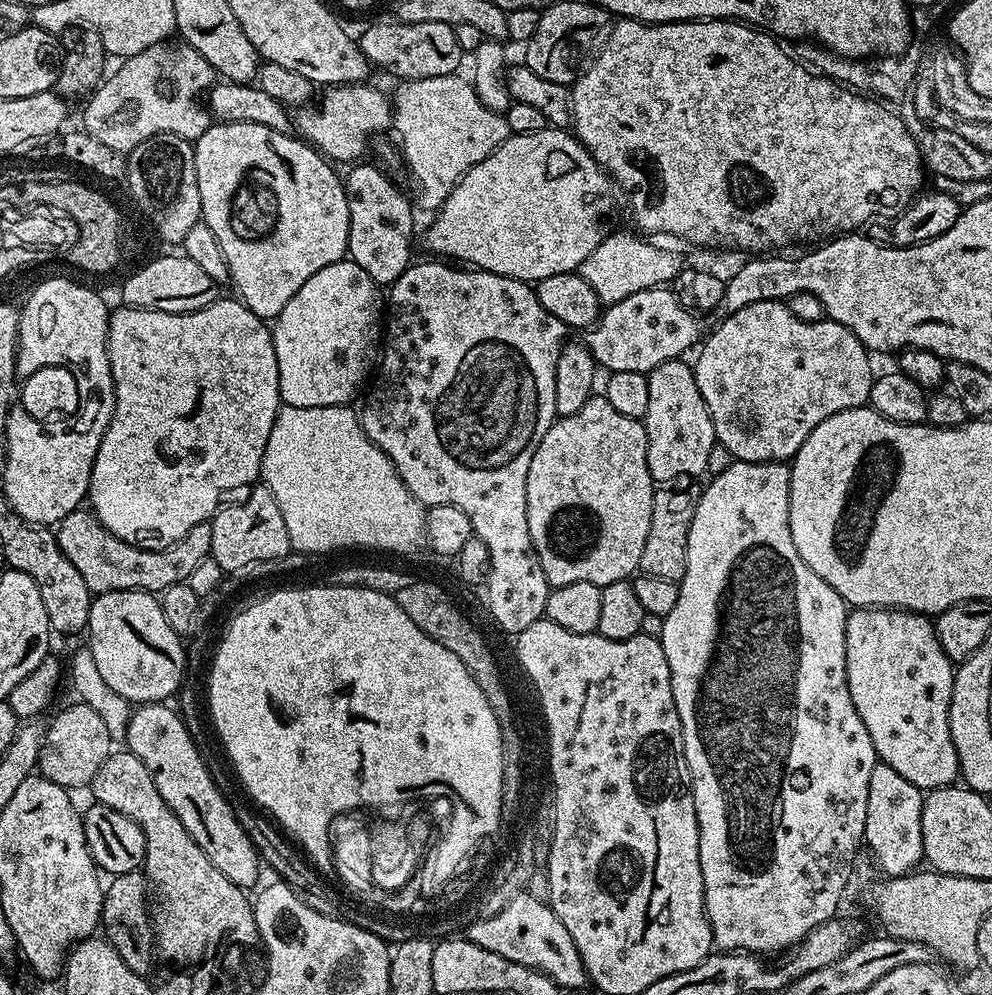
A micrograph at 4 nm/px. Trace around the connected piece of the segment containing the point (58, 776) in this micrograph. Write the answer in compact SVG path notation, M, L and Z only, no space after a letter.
M81 702L73 703L69 708L62 709L49 724L46 724L38 772L63 788L87 789L94 774L98 774L98 766L102 766L102 762L106 762L106 758L112 755L114 741L97 711Z

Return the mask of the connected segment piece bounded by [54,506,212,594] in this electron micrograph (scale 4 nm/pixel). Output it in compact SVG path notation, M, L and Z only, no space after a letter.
M81 506L66 514L60 523L55 525L56 541L70 558L70 563L82 574L86 586L94 594L102 592L150 592L159 594L170 586L183 584L194 574L194 569L212 555L210 546L211 523L199 524L179 540L174 546L162 549L161 552L134 548L130 542L122 542L110 530L100 524L96 513Z

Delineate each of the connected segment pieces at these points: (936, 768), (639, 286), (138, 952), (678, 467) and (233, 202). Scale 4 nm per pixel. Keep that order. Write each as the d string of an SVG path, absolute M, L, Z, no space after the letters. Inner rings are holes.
M852 608L848 613L846 622L846 678L848 679L848 689L850 698L854 702L854 710L858 710L858 718L862 718L862 726L866 726L866 731L870 733L870 742L874 746L879 763L888 764L906 782L914 782L921 790L931 790L934 788L947 788L957 783L960 776L960 763L958 754L954 750L954 742L950 738L950 698L954 690L954 661L938 642L935 623L922 612L906 612L903 608Z
M609 231L594 250L579 266L579 273L586 282L590 282L594 294L598 294L601 305L617 304L622 298L630 298L630 294L638 294L638 290L650 290L661 286L671 285L680 273L682 260L668 248L659 248L651 244L651 239L632 232ZM644 239L644 240L643 240Z
M143 871L111 877L104 889L104 909L100 915L102 932L108 943L118 950L122 962L138 975L147 977L154 968L154 937L150 919L150 896L146 891Z
M681 358L662 362L647 373L652 383L652 404L646 406L642 423L648 439L648 469L656 482L676 482L679 476L703 477L710 450L718 442L708 407L698 390L693 365L686 361Z
M254 122L213 123L206 134L194 141L194 147L202 220L214 230L214 238L222 246L230 284L236 287L235 295L260 320L275 321L282 306L322 266L345 259L350 210L341 173L336 173L332 169L335 167L303 139Z

